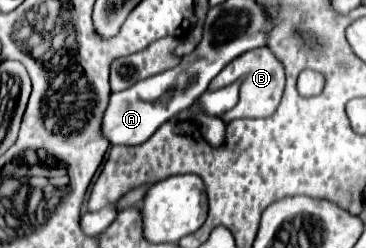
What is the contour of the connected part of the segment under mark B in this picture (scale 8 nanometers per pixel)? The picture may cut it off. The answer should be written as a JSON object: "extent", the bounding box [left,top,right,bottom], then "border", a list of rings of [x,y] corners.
{"extent":[208,48,284,122],"border":[[[254,48],[250,52],[244,52],[242,56],[236,56],[234,62],[228,64],[228,68],[222,68],[222,72],[210,82],[208,90],[220,90],[234,82],[240,82],[240,104],[222,114],[224,122],[236,118],[268,118],[276,112],[284,92],[284,70],[276,56],[268,52],[268,48]]]}

